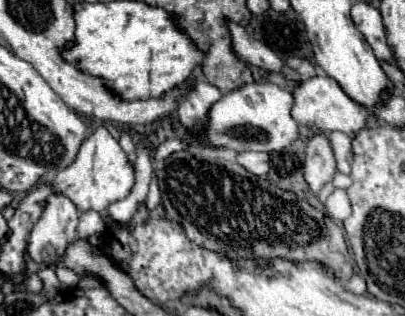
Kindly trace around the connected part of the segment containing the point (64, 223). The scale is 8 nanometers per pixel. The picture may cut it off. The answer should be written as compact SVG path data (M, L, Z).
M50 194L44 212L30 232L28 254L34 262L54 266L58 252L76 238L78 208L64 194Z

